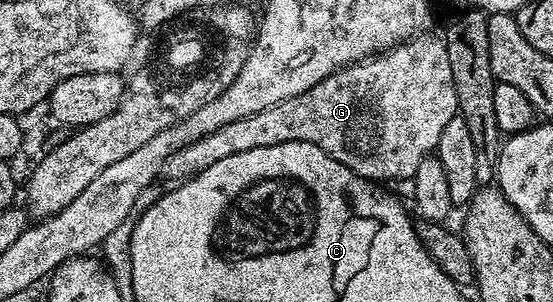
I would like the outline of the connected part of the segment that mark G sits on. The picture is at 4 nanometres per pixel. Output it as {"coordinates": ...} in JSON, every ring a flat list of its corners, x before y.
{"coordinates":[[427,37,413,38,394,50,330,74,313,88,301,92,301,96,285,100,287,106,273,104,273,108,265,108,267,114,263,113,263,118,255,116,255,122,242,118,217,128,217,132,207,135,211,143,205,146,206,161,216,162,237,152,249,152,249,148,311,138,309,144,317,144,317,148,333,156,333,160,337,160,343,169,352,170,362,178,370,178,376,184,386,183,386,178,413,178,422,158,438,147,441,132,445,132,445,124,449,124,449,120,459,114,457,92,453,88,453,72,449,69,447,43]]}

